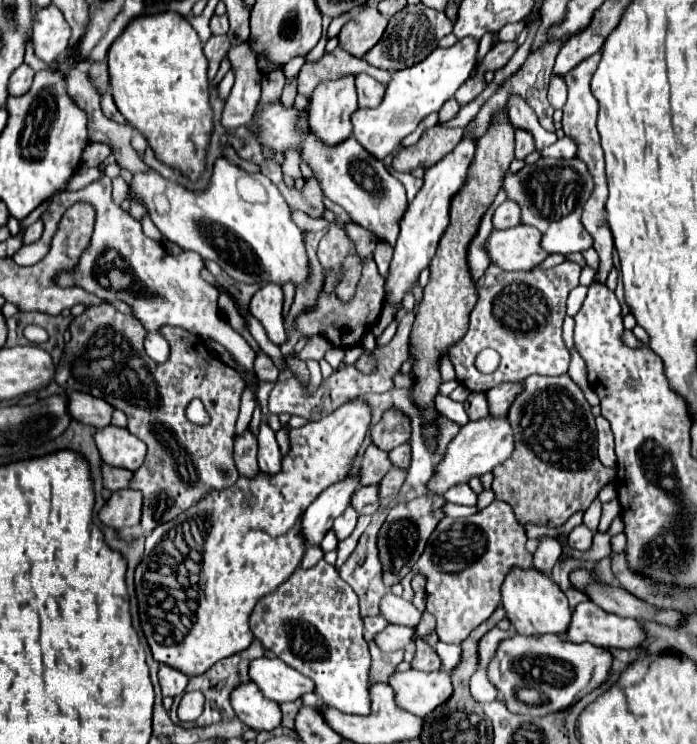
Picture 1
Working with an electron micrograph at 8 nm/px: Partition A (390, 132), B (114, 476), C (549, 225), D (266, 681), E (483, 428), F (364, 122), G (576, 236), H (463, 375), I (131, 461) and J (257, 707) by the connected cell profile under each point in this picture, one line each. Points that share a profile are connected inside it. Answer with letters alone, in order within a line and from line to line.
A F
B
C G
D
E
H
I
J

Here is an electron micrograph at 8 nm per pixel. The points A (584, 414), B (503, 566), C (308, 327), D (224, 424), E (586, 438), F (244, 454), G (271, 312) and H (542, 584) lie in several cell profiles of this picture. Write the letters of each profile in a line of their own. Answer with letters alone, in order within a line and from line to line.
A E
B
C
D
F
G
H

